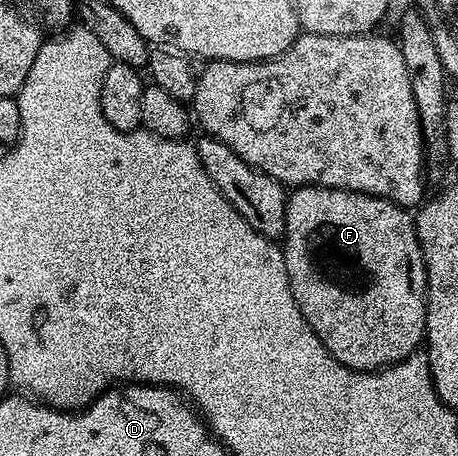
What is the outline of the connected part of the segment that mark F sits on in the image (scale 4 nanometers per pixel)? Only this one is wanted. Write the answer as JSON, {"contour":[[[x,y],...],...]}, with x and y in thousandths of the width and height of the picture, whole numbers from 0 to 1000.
{"contour":[[[653,408],[635,414],[624,436],[624,509],[614,524],[611,546],[638,649],[664,702],[672,702],[681,728],[699,737],[707,763],[716,763],[716,772],[736,794],[751,798],[762,811],[834,811],[841,803],[862,803],[867,794],[880,794],[924,757],[930,739],[930,581],[919,535],[913,531],[906,480],[893,458],[880,458],[843,434],[795,421],[703,408]]]}

